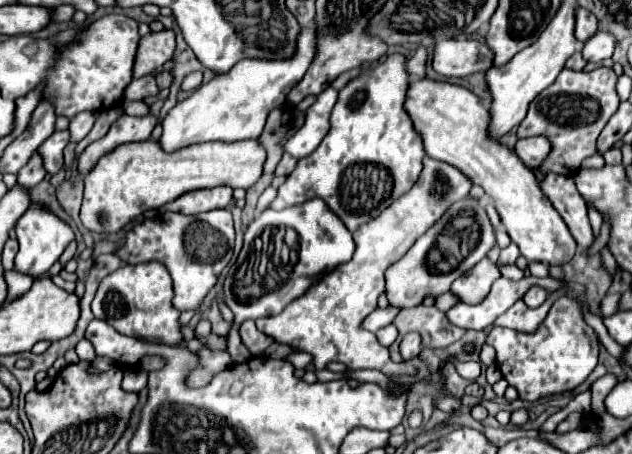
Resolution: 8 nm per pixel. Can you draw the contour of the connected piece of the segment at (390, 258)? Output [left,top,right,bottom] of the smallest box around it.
[257,158,471,376]

